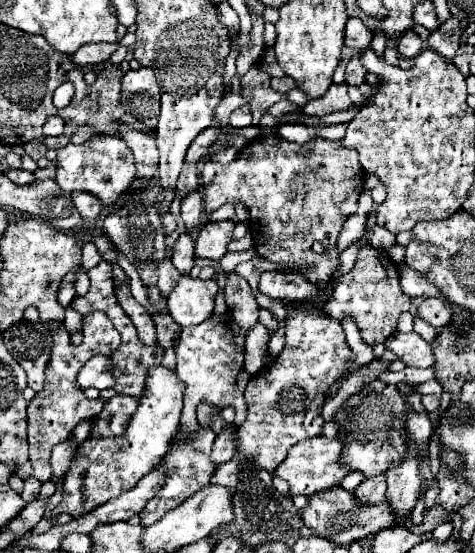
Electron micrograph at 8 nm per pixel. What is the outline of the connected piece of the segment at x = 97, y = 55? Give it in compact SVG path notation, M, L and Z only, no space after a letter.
M119 26L117 28L117 42L115 44L87 44L83 48L79 48L75 54L73 54L73 62L79 64L79 66L95 66L95 64L101 64L101 62L107 62L111 58L111 54L119 48L119 40L127 34L127 28L125 26Z

